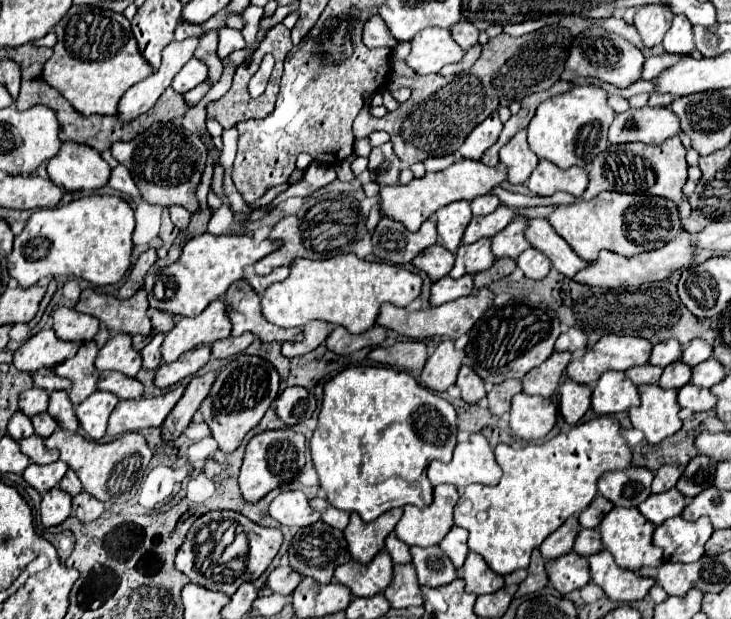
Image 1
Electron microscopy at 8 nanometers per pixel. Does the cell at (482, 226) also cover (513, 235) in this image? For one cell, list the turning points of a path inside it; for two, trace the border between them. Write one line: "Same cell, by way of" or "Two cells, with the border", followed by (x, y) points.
Two cells, with the border (491, 238), (497, 235), (497, 233), (500, 233), (507, 225), (509, 225), (509, 223), (516, 216)

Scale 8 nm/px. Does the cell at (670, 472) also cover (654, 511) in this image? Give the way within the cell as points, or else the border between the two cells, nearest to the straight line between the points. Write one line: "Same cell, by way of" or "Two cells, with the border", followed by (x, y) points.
Two cells, with the border (652, 494), (661, 494), (665, 491), (670, 491), (671, 489), (676, 488)

